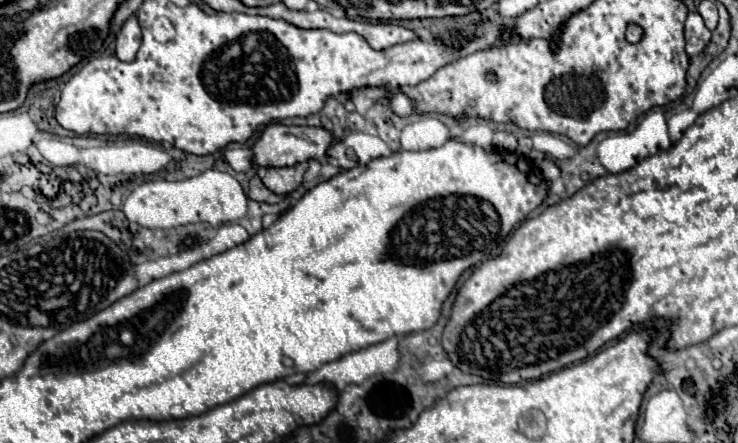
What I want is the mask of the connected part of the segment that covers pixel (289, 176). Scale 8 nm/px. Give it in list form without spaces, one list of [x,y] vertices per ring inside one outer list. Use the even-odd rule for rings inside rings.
[[[304,162],[290,168],[264,168],[260,176],[262,176],[264,186],[272,190],[274,194],[288,194],[300,186],[306,170],[308,170],[308,164]]]

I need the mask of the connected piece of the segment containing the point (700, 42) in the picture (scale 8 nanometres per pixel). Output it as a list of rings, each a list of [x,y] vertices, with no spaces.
[[[690,12],[686,26],[684,26],[684,36],[686,36],[686,52],[692,56],[692,54],[700,54],[704,50],[712,32],[706,28],[706,24],[698,12]]]

